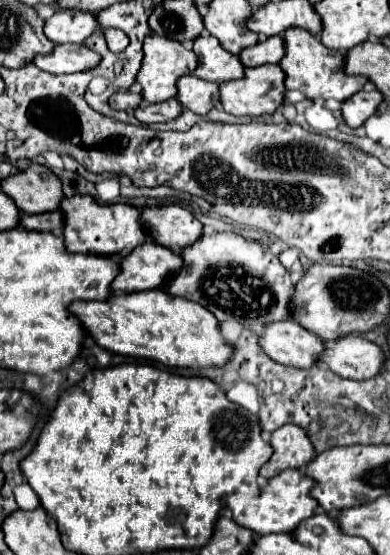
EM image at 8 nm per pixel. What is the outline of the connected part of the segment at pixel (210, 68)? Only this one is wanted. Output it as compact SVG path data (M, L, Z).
M203 31L201 37L193 41L193 51L199 57L199 67L195 69L195 75L199 79L225 83L241 79L245 71L245 67L241 67L241 61L235 55L229 55L229 51L225 51L221 43L217 43L217 39L213 39L213 35L207 31Z

